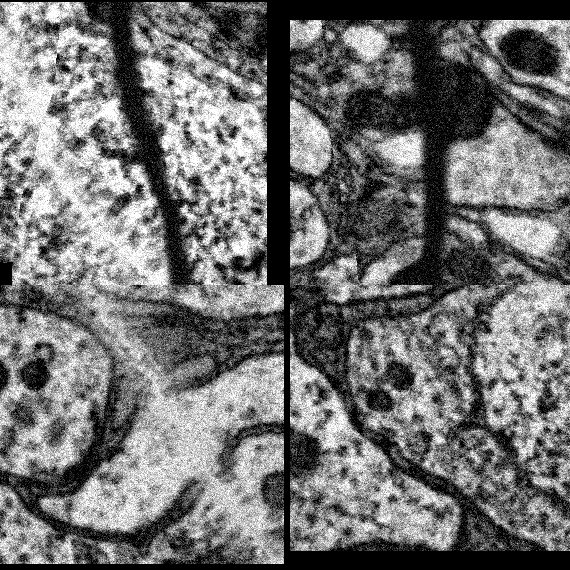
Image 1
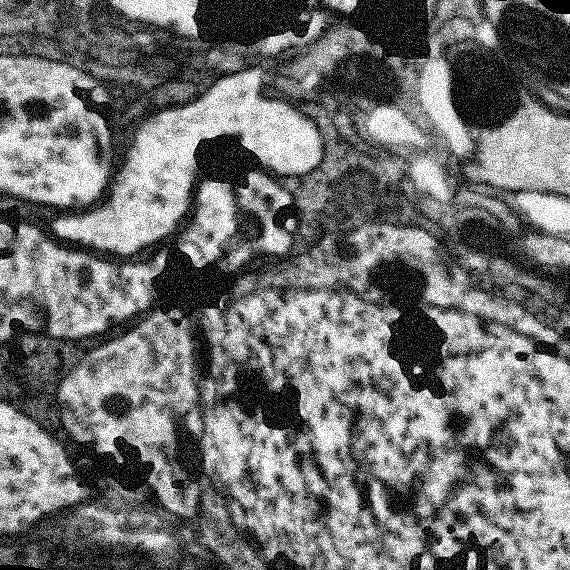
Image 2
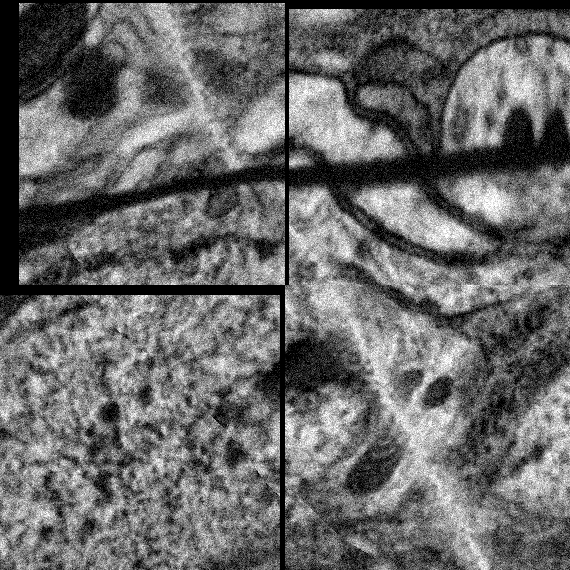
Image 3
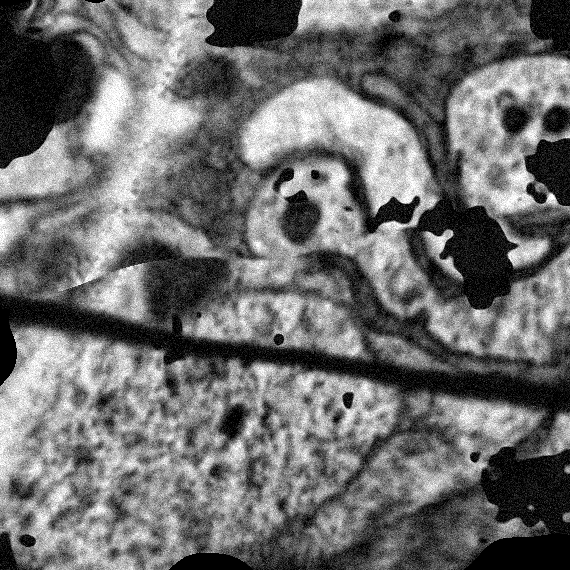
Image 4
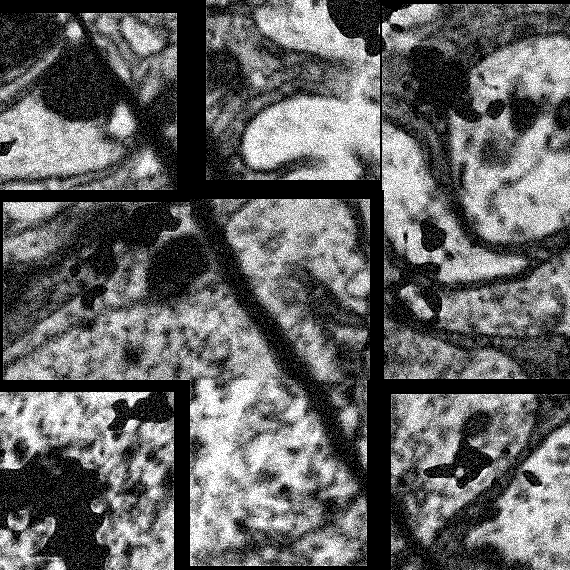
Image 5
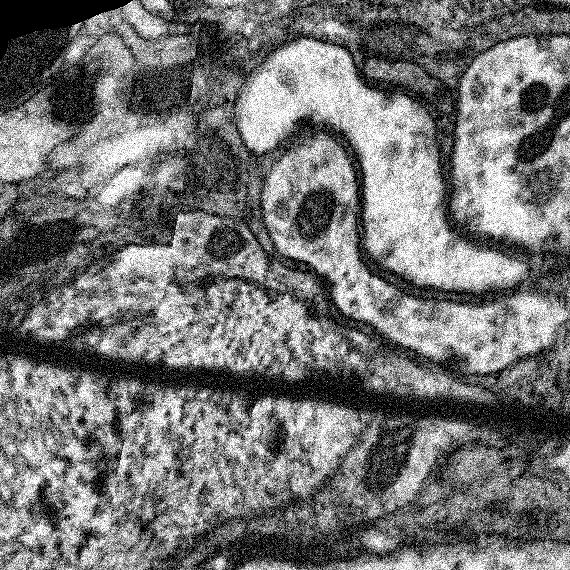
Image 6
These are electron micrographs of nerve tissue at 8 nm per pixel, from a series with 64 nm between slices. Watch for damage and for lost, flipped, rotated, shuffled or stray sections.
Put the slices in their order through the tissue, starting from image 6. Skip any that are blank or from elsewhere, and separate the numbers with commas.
6, 3, 2, 5, 4, 1

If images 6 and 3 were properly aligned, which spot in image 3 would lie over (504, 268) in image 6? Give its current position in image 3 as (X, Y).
(473, 244)

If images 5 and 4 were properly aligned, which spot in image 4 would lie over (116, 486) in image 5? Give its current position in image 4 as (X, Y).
(175, 429)

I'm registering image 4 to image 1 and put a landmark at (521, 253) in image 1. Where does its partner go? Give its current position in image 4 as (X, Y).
(8, 258)

